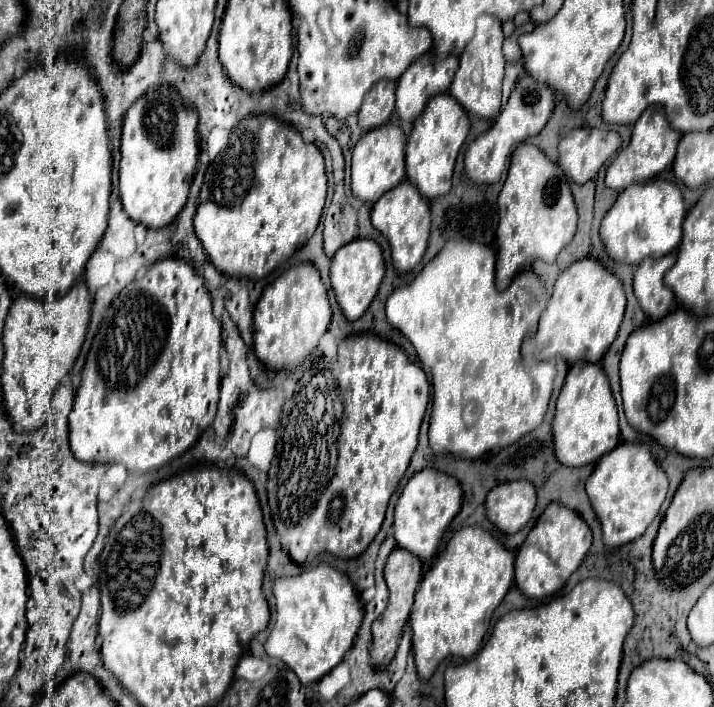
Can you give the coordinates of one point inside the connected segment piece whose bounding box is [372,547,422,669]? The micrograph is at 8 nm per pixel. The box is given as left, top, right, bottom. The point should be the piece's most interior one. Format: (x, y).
(403, 571)

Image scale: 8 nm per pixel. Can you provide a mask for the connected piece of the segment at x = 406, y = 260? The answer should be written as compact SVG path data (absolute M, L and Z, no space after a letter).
M408 179L386 191L372 207L372 225L390 241L392 261L396 271L400 273L412 271L422 261L424 251L428 247L430 223L430 205L422 195L418 195L418 189Z

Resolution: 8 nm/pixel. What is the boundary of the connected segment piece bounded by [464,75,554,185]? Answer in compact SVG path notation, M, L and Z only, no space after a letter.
M524 75L518 79L514 91L510 93L510 99L504 107L504 111L498 115L496 123L478 139L474 139L468 149L466 149L466 157L464 157L464 167L466 167L466 175L474 181L474 183L482 183L482 185L492 185L500 181L500 175L506 167L506 159L512 153L512 149L526 141L528 137L538 135L544 125L548 123L550 115L554 111L554 91L546 85L546 83L538 83L534 77Z

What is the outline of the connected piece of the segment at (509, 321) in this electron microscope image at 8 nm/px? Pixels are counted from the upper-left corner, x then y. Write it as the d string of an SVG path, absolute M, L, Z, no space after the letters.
M452 239L448 241L440 253L418 273L418 277L406 285L406 287L400 287L396 291L392 291L392 295L386 299L386 317L388 317L388 323L398 329L416 349L416 355L420 359L420 363L424 367L430 369L432 373L432 391L434 391L434 397L432 397L432 415L430 415L430 431L428 431L428 441L430 441L430 449L432 453L440 455L458 455L462 459L478 459L482 457L484 453L496 449L496 447L508 447L508 445L514 445L522 435L534 431L546 411L548 411L548 403L550 403L550 397L552 397L552 387L554 387L554 377L556 377L556 361L550 359L550 361L524 361L522 359L522 343L526 337L534 335L534 331L538 329L538 321L542 317L542 311L546 309L546 303L548 303L548 295L544 293L544 285L540 281L540 277L528 269L528 271L520 271L518 275L514 275L512 283L508 285L508 289L504 291L498 291L496 285L494 285L494 275L496 275L496 251L490 247L490 245L484 245L480 241L474 241L474 239Z

